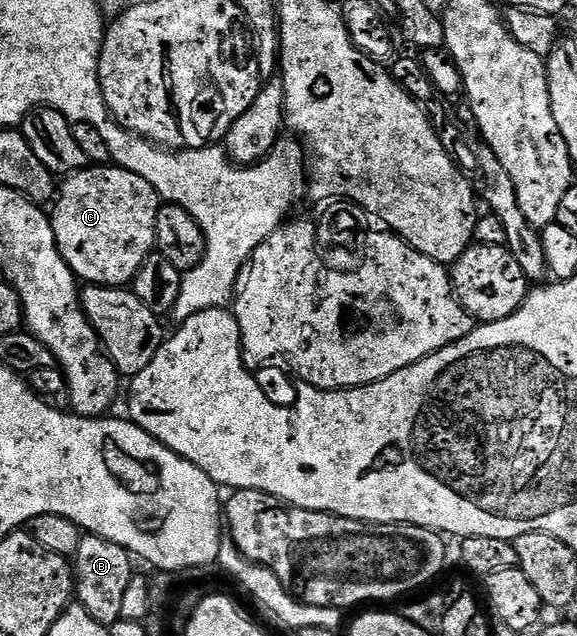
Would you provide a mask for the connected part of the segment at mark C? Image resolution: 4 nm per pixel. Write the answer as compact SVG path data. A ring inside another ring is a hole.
M92 164L67 175L59 183L50 217L58 248L77 279L93 286L127 287L145 260L157 249L156 217L161 205L160 195L154 187L146 184L146 180L142 180L142 176L134 176L134 172L115 164Z

